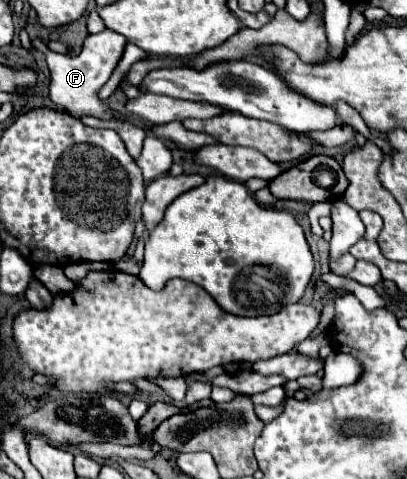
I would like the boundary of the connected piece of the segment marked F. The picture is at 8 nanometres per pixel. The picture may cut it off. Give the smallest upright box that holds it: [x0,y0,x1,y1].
[35,30,127,118]

